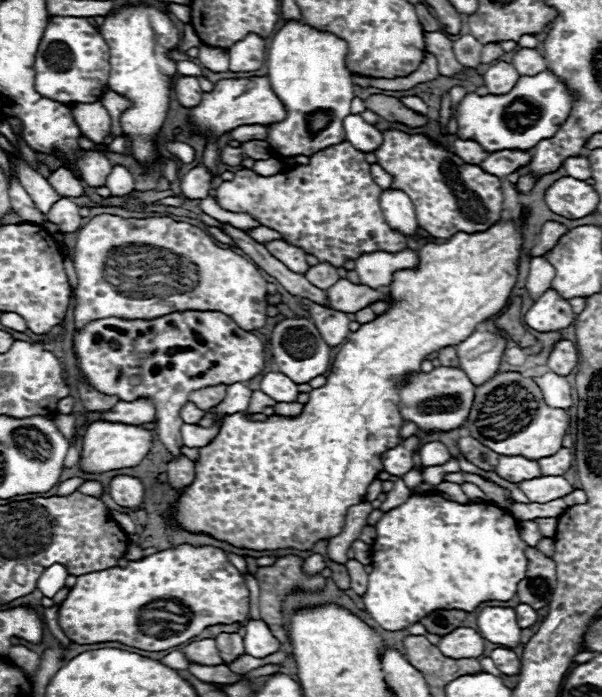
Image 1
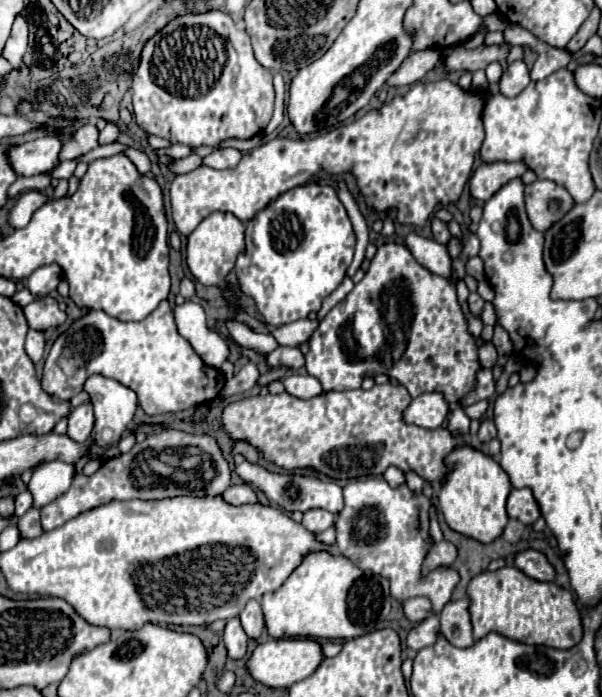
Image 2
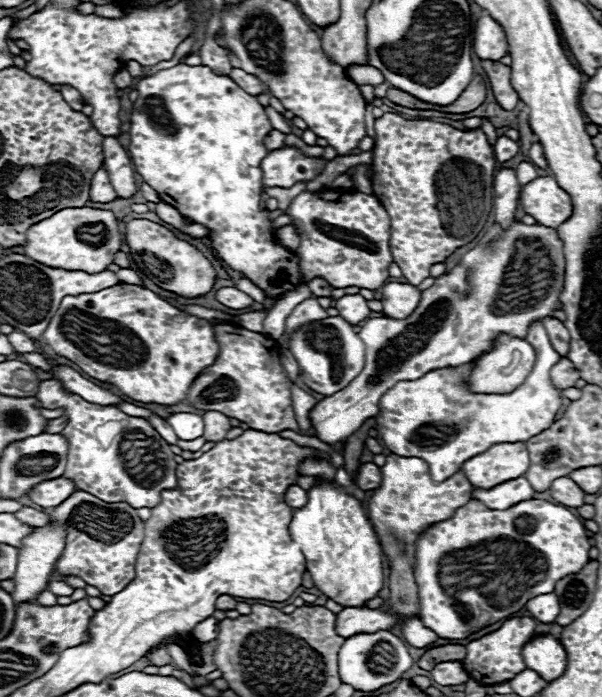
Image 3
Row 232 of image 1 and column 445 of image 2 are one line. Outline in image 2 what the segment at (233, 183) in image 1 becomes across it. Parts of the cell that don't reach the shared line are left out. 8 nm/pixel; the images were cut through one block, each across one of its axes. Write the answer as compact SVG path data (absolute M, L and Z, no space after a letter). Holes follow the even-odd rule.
M384 244L378 248L366 276L322 318L306 344L310 350L306 352L304 366L310 376L320 380L324 392L360 388L364 378L386 374L402 384L412 398L424 392L440 392L452 408L474 388L476 372L480 368L476 342L466 330L466 318L456 298L456 286L442 276L430 274L414 260L412 252L400 244Z

